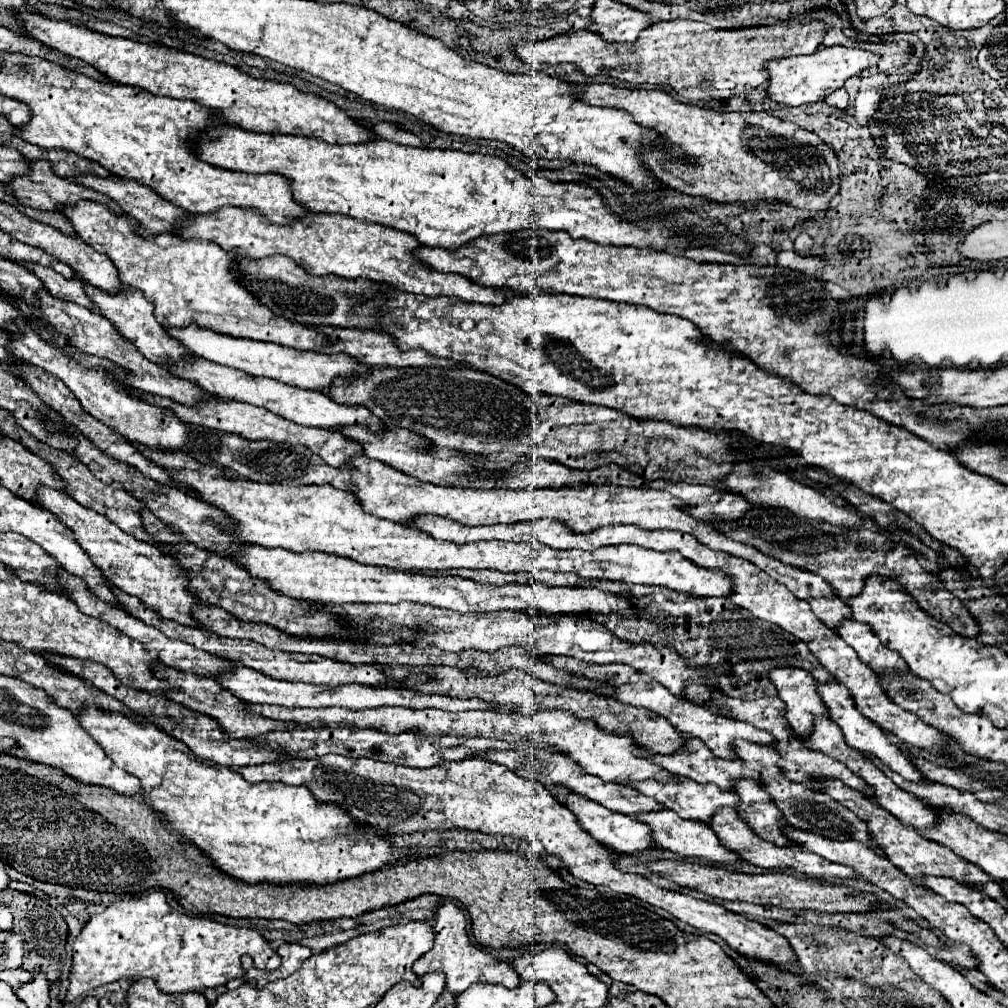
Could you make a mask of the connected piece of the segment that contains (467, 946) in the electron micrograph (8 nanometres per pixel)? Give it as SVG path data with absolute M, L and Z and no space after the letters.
M442 902L440 908L436 908L434 912L434 934L436 934L436 942L432 948L432 954L426 954L422 958L424 964L412 966L412 970L418 976L424 976L428 972L444 972L446 974L446 988L452 994L462 994L468 986L476 984L476 982L492 982L492 984L502 984L506 988L516 988L520 984L518 974L512 970L512 966L504 960L498 960L492 954L486 954L482 948L472 946L472 942L468 940L466 934L466 918L462 914L462 910L452 904L452 902Z

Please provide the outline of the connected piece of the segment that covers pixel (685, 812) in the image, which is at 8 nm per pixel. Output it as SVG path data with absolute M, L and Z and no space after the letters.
M674 776L674 782L646 780L646 782L640 782L636 790L650 796L650 798L656 798L664 808L674 810L684 820L700 820L700 822L706 822L706 824L710 824L712 814L716 812L716 808L722 808L722 806L734 808L738 804L738 794L736 792L718 790L718 786L702 786L702 784L698 784L690 778L682 778L682 776Z

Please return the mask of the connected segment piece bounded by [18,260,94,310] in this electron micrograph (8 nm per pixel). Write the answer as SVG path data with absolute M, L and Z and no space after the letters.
M18 260L20 266L24 266L26 270L30 270L32 274L36 274L40 278L40 282L46 286L48 294L58 298L58 300L66 300L66 302L74 302L74 304L80 304L84 308L90 308L94 310L94 304L90 302L90 298L84 294L82 290L82 282L74 282L74 280L66 280L62 274L50 270L50 268L44 268L44 266L38 266L34 262L22 262Z

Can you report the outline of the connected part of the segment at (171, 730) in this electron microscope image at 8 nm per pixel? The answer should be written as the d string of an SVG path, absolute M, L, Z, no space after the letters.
M78 660L78 664L80 664L80 672L74 666L66 666L64 670L68 670L70 674L74 674L78 678L88 680L94 686L98 686L100 690L112 694L114 698L118 698L120 702L124 702L134 714L158 722L160 730L166 730L166 734L170 734L172 738L178 738L180 742L184 742L198 758L210 760L210 762L216 762L216 764L224 764L224 766L232 766L232 764L236 764L236 766L256 766L256 764L268 762L268 760L274 762L274 752L272 750L262 750L262 746L258 746L254 742L248 744L246 740L234 740L234 738L230 738L208 716L202 716L202 714L196 714L192 710L186 710L184 706L174 704L172 700L164 698L164 694L158 694L156 696L156 694L140 692L134 686L120 684L106 666L100 666L100 664L94 664L94 662L86 662L86 660Z

